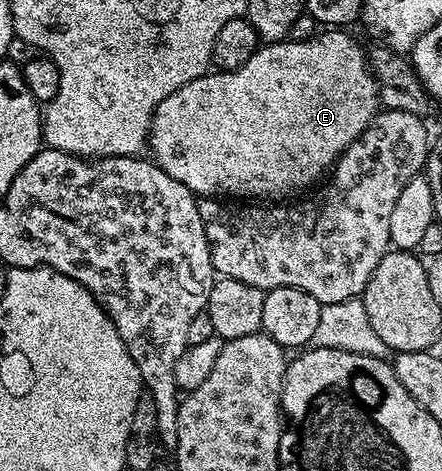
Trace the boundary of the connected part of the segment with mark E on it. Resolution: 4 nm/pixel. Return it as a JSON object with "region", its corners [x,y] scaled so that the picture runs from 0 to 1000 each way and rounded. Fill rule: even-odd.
{"region":[[[783,68],[729,70],[722,83],[690,89],[647,83],[602,93],[538,146],[475,151],[387,193],[346,238],[333,308],[346,314],[351,348],[457,420],[489,410],[645,418],[688,393],[724,386],[857,238],[857,174],[830,136],[828,106],[776,72]]]}

